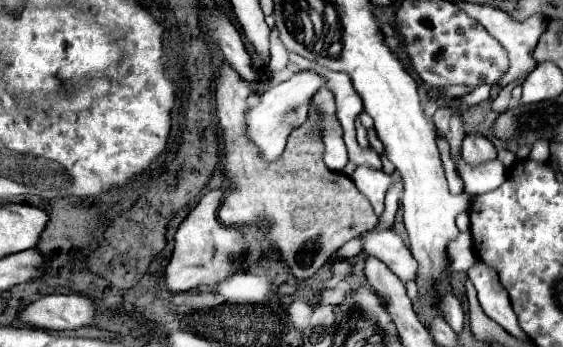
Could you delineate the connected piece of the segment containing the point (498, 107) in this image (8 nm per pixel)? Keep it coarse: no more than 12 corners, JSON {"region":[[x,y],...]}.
{"region":[[508,84],[492,101],[491,114],[499,115],[507,109],[513,86]]}

